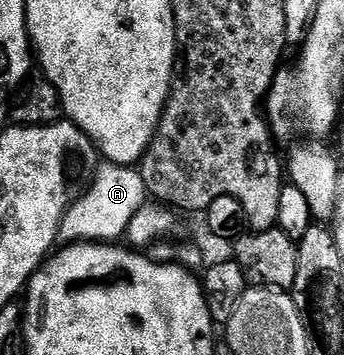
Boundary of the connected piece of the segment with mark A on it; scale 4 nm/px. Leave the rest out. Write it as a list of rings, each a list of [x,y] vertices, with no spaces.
[[[103,163],[97,167],[88,189],[68,207],[59,226],[57,241],[64,246],[74,242],[108,244],[119,241],[127,233],[130,220],[145,204],[144,181],[137,169]]]

